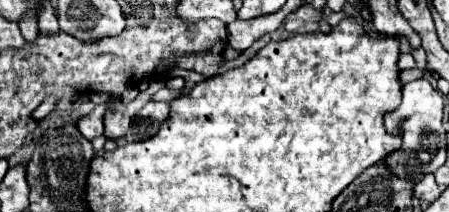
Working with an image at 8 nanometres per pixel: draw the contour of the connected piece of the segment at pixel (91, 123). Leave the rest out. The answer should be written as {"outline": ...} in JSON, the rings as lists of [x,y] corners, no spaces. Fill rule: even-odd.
{"outline":[[[120,97],[112,98],[112,101],[108,105],[96,105],[88,115],[80,117],[78,119],[78,129],[80,133],[86,137],[86,139],[94,139],[94,137],[100,137],[104,133],[104,125],[102,125],[102,115],[104,115],[104,109],[106,107],[115,107],[116,103],[120,102]]]}

